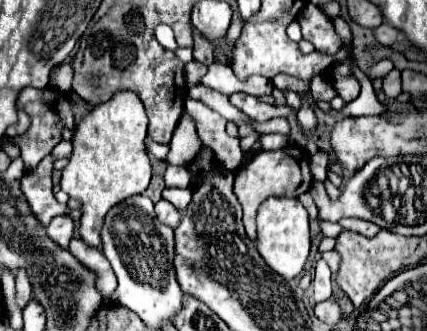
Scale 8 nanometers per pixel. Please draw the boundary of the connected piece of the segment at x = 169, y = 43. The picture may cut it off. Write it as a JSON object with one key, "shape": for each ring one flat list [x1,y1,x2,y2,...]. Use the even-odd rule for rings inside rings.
{"shape":[[160,24,155,29,155,37,167,50,175,51,178,48,174,32,168,25]]}

